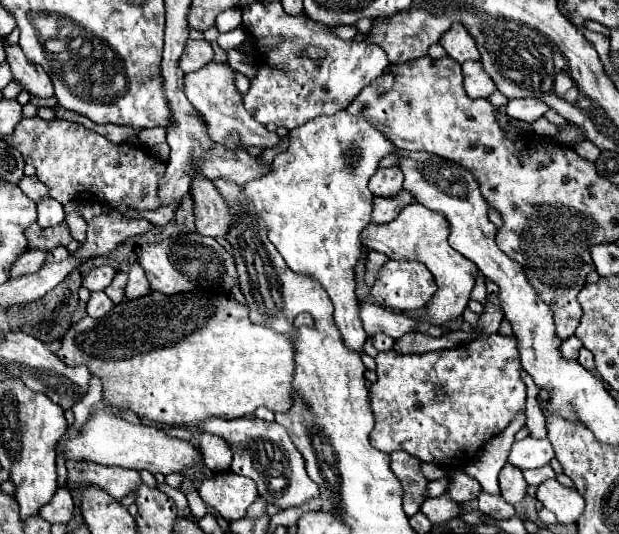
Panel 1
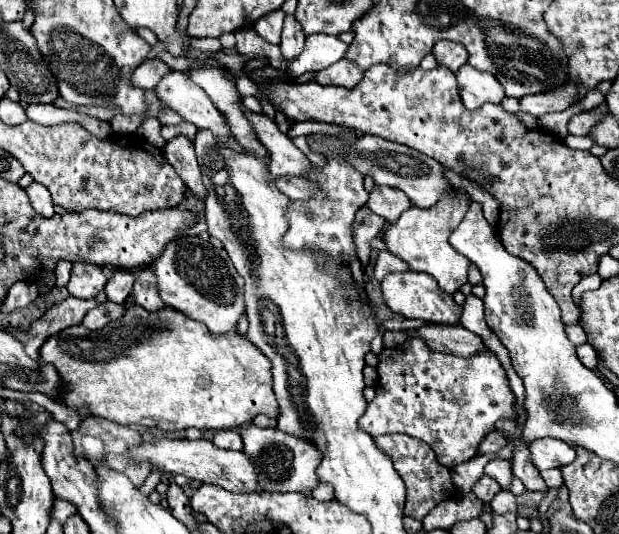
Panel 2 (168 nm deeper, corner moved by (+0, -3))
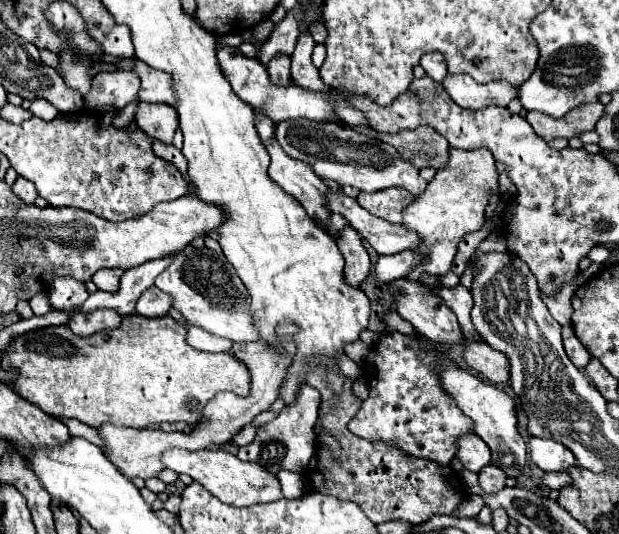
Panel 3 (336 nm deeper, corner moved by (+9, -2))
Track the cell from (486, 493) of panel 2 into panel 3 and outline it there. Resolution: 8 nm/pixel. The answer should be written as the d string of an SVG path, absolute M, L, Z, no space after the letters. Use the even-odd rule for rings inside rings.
M488 464L482 472L480 472L480 486L484 492L498 492L506 486L506 474L502 470L498 470L494 464Z

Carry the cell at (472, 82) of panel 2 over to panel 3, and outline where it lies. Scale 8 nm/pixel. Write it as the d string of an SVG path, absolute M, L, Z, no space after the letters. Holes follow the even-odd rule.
M468 74L446 76L442 82L448 96L466 110L480 110L486 106L508 106L510 100L518 98L518 86L512 86L504 80L478 84Z

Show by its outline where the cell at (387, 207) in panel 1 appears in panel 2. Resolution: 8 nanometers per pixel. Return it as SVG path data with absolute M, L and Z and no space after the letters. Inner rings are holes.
M363 205L355 215L355 245L357 245L357 257L361 259L363 267L369 261L371 253L371 239L377 237L385 229L387 221L379 215L375 215L367 205Z

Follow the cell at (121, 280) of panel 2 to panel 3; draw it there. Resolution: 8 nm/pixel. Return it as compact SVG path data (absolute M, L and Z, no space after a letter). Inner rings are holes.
M120 268L98 270L98 272L92 276L92 282L96 284L98 290L104 290L104 292L116 292L122 274L124 274L124 270L120 270Z

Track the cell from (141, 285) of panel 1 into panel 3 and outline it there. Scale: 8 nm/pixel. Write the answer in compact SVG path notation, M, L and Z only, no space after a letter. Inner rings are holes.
M152 286L138 298L136 312L140 316L158 318L158 316L166 316L170 306L172 306L172 298L168 294L164 294L162 290L158 290L156 286Z

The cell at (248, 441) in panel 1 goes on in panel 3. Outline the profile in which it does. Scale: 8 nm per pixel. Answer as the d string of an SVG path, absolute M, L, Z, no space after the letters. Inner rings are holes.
M304 384L296 400L282 408L276 420L264 424L258 428L256 438L246 448L240 448L238 458L246 462L260 462L268 472L276 474L280 470L292 470L292 472L304 472L314 450L316 450L316 434L314 424L318 420L318 406L320 406L320 392L308 384Z

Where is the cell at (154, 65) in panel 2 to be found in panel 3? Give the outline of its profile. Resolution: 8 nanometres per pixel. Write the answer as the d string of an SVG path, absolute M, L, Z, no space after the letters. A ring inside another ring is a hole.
M132 70L100 72L94 76L90 92L84 96L84 104L96 110L104 106L122 110L136 98L138 90L140 90L138 74L134 74Z

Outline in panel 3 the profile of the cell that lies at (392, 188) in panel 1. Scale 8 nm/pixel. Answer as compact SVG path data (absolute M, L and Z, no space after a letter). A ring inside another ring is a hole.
M386 188L372 194L362 192L356 200L370 214L394 224L402 224L402 210L406 210L416 200L416 196L404 188Z

